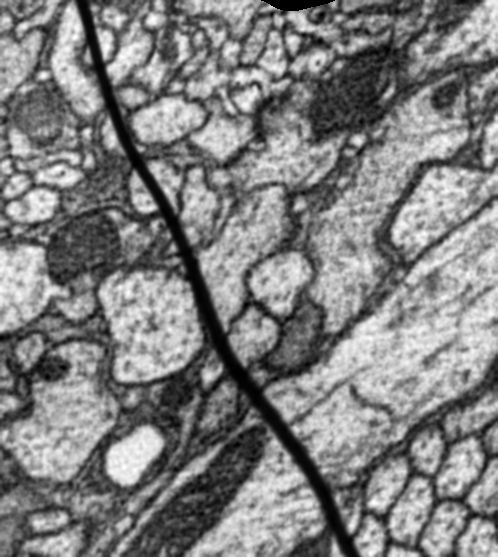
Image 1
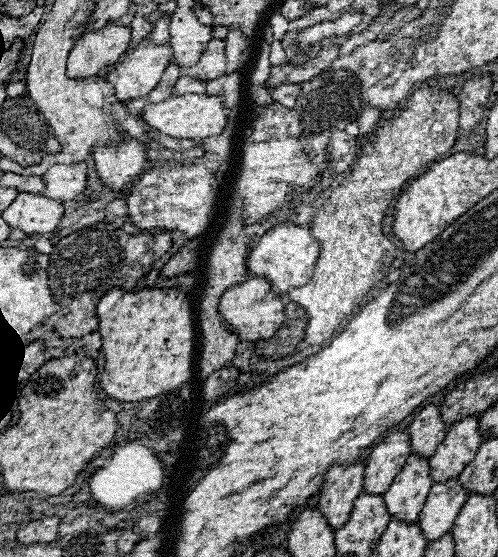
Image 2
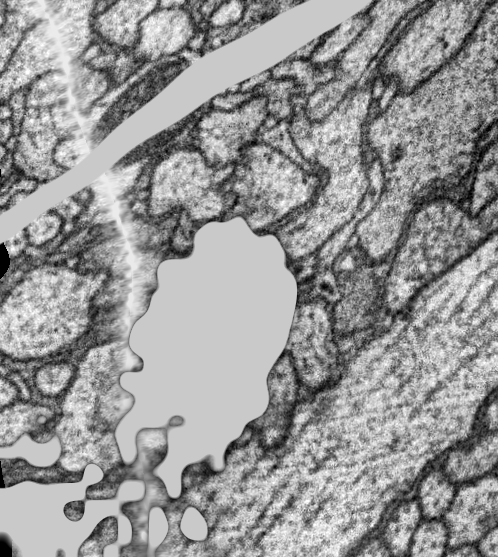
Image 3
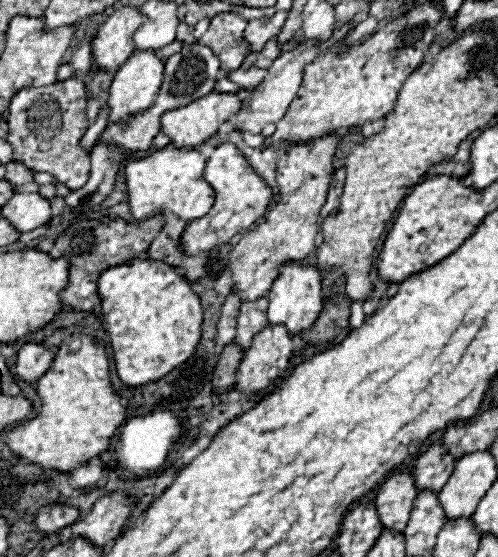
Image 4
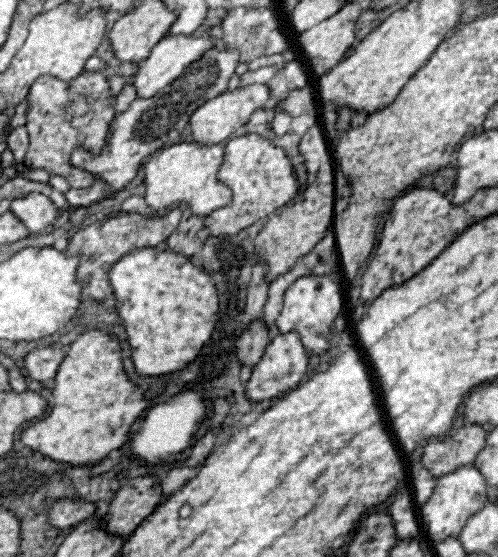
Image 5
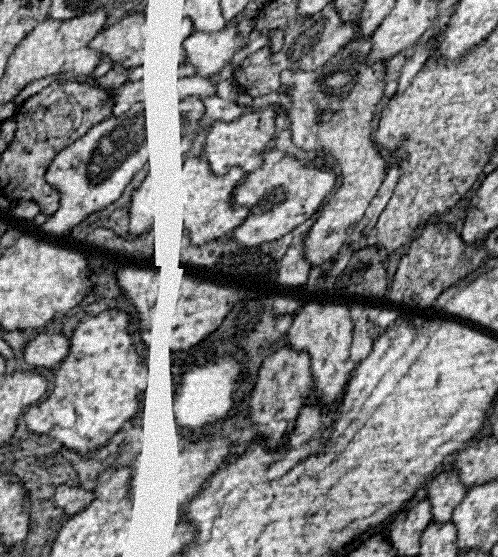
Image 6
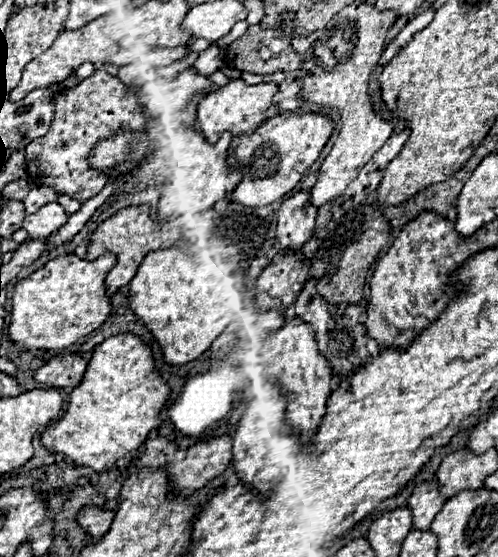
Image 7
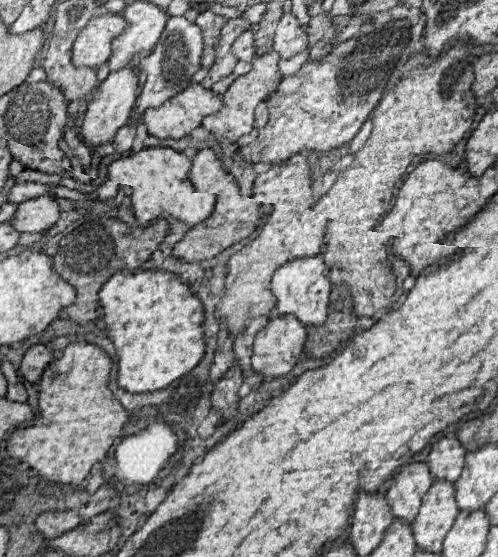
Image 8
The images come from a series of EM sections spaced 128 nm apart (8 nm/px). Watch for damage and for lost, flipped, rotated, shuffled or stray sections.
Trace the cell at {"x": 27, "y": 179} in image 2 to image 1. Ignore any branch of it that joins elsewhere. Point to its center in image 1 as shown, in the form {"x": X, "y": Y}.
{"x": 16, "y": 184}

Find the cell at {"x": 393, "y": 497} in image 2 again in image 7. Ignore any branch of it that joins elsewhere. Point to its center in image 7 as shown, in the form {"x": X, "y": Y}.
{"x": 418, "y": 554}

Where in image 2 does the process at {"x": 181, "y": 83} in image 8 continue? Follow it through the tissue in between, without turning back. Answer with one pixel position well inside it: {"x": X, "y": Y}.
{"x": 189, "y": 36}

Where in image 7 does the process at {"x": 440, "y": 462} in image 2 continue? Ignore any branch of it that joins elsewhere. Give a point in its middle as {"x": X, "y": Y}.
{"x": 471, "y": 520}

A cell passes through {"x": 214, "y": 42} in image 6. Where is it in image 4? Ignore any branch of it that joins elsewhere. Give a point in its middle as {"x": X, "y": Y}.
{"x": 138, "y": 83}

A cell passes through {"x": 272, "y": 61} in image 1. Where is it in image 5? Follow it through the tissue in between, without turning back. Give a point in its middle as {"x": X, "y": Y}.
{"x": 320, "y": 4}

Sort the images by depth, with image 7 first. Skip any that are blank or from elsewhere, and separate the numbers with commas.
7, 6, 3, 5, 4, 8, 1, 2

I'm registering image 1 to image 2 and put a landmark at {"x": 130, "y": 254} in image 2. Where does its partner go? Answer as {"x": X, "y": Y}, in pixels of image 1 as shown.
{"x": 120, "y": 242}

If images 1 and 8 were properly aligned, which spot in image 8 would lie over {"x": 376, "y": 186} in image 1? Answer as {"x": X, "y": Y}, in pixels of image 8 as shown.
{"x": 373, "y": 179}

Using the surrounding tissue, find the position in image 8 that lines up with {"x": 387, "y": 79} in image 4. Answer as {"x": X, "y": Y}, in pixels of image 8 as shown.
{"x": 376, "y": 76}

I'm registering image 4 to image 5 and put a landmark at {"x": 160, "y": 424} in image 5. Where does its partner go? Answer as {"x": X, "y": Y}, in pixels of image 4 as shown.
{"x": 152, "y": 426}

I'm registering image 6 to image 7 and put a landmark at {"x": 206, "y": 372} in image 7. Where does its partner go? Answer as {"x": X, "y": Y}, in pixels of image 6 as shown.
{"x": 220, "y": 351}

